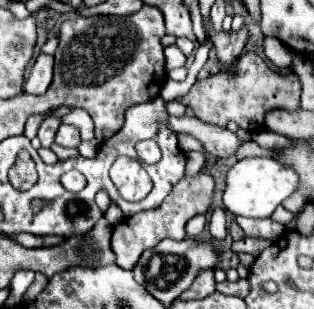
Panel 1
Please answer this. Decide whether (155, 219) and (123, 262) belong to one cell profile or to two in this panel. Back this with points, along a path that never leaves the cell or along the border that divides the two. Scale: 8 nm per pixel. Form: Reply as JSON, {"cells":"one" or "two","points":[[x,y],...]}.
{"cells":"one","points":[[138,239]]}

